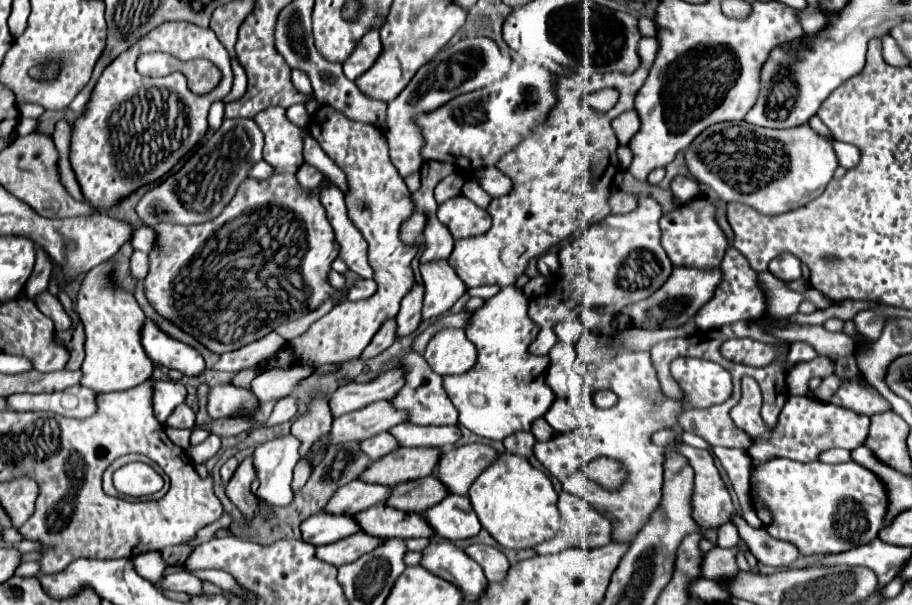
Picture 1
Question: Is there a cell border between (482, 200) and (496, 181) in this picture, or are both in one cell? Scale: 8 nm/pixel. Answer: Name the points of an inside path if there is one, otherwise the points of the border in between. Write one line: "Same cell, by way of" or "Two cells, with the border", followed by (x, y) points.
Two cells, with the border (466, 178), (475, 179), (475, 181), (478, 182), (478, 184), (481, 184), (481, 187), (483, 187), (483, 189), (491, 196), (491, 198)

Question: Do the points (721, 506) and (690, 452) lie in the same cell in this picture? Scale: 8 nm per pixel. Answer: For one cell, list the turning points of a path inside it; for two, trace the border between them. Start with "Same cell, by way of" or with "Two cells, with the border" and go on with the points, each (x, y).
Same cell, by way of (717, 484)

